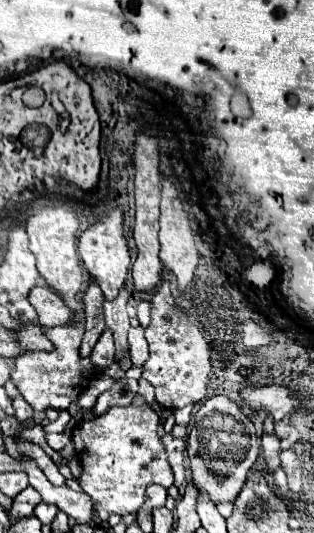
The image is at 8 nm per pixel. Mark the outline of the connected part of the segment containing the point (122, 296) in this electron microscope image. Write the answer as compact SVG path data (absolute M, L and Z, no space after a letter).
M122 288L120 294L112 300L112 302L104 302L104 316L106 316L106 328L112 330L114 334L114 342L116 342L116 362L122 360L124 356L128 356L128 328L130 328L130 320L128 320L128 312L126 312L126 304L128 304L128 290Z

